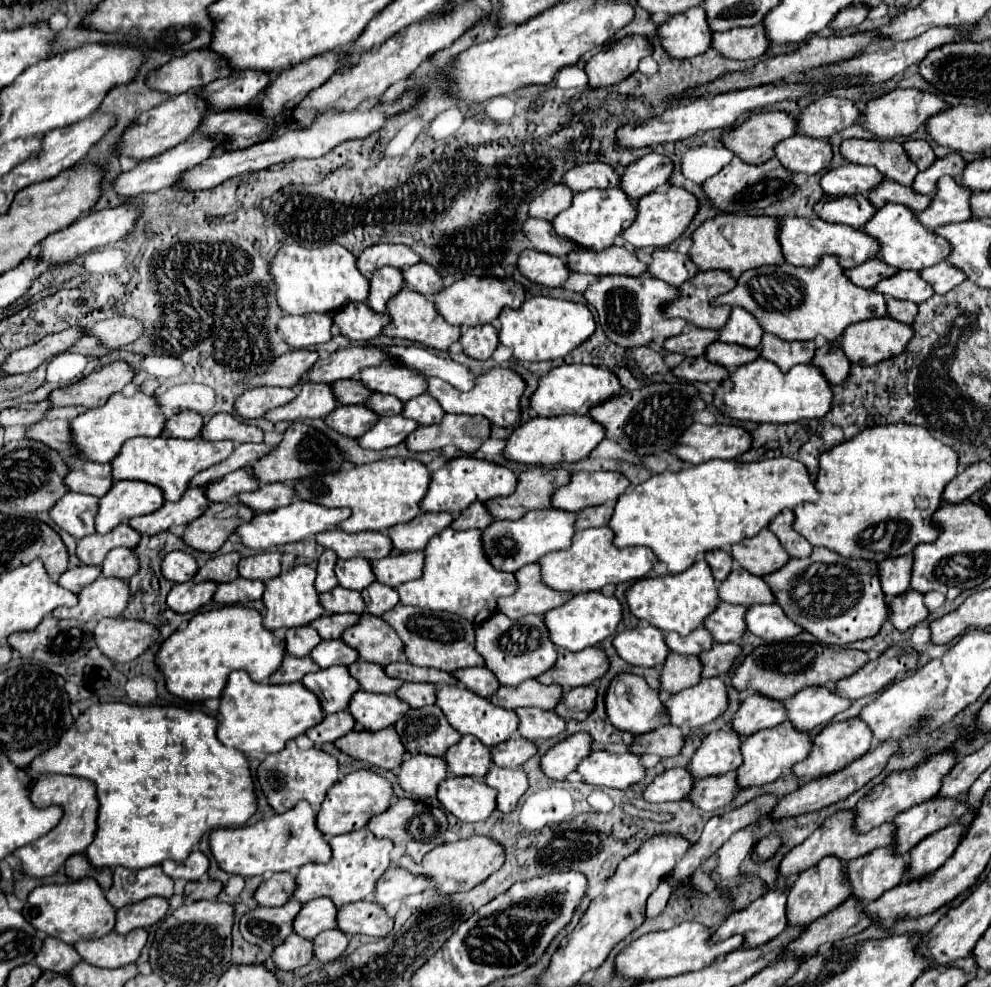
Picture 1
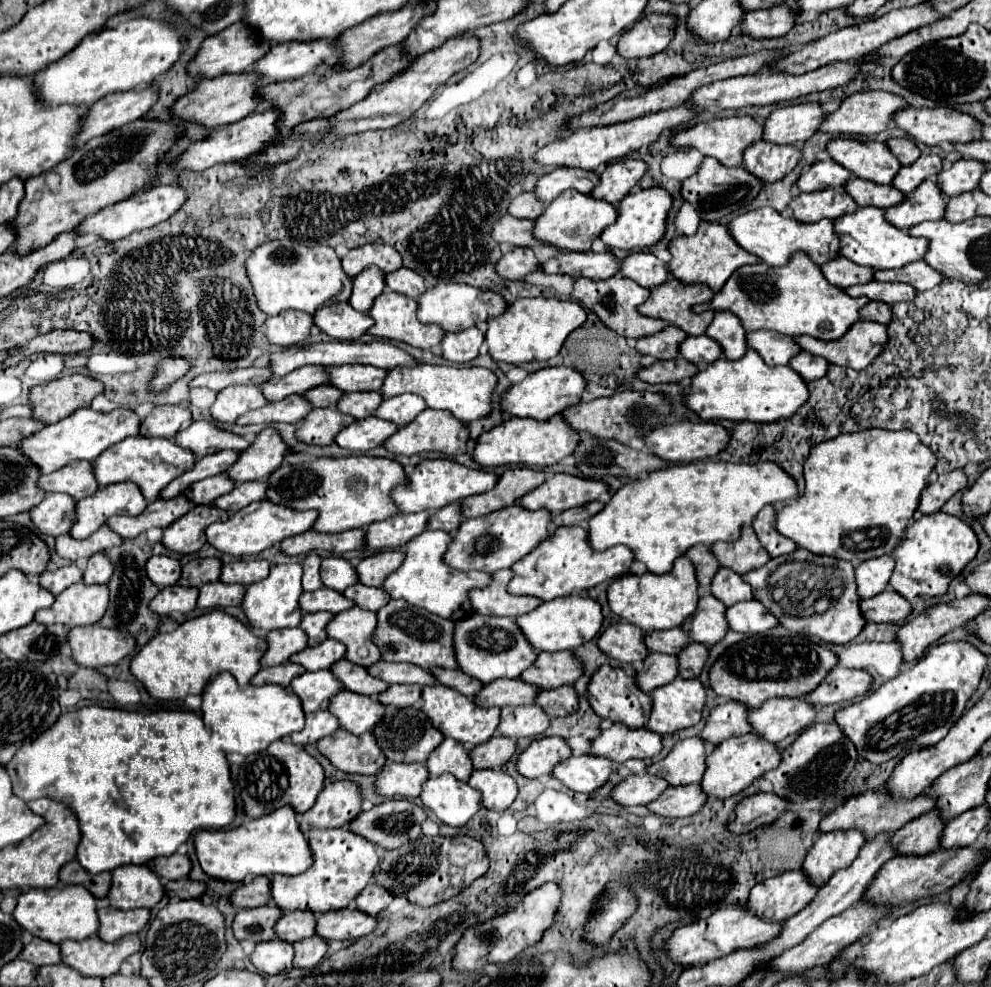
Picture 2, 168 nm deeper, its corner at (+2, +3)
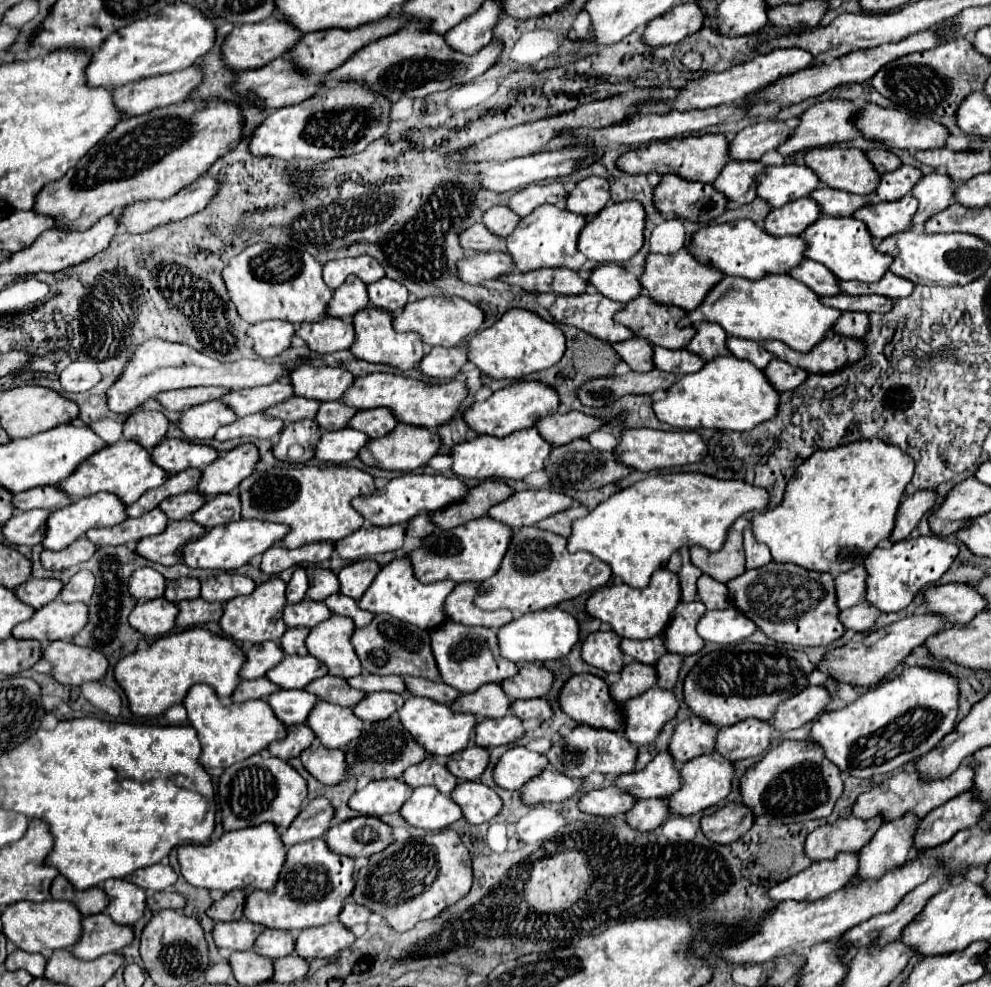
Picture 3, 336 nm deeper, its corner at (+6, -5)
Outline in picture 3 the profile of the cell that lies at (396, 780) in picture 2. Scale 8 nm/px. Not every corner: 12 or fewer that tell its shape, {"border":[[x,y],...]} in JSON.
{"border":[[374,779],[348,805],[362,815],[396,813],[412,787]]}

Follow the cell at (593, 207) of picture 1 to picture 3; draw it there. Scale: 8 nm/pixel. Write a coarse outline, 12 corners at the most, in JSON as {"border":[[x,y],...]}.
{"border":[[542,205],[508,237],[516,269],[562,267],[588,219]]}

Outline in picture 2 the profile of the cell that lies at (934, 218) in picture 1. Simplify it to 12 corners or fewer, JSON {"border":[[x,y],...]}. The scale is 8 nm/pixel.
{"border":[[934,181],[918,185],[898,207],[884,211],[886,221],[910,229],[938,221],[946,197]]}

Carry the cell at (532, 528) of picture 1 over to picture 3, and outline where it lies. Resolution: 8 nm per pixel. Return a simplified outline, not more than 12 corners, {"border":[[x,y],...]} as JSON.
{"border":[[482,517],[410,551],[422,583],[482,583],[512,527]]}

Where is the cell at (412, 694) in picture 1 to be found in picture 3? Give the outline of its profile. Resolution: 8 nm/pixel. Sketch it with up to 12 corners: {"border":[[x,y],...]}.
{"border":[[372,693],[354,707],[364,721],[388,719],[404,705],[400,693]]}

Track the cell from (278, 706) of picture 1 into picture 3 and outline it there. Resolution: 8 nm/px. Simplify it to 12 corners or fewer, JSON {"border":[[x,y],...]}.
{"border":[[210,685],[182,705],[200,763],[226,769],[286,737],[266,699],[224,705]]}

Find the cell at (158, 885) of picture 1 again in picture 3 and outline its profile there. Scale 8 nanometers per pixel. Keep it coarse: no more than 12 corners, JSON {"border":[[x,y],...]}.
{"border":[[108,879],[106,913],[114,923],[134,925],[146,909],[144,889]]}

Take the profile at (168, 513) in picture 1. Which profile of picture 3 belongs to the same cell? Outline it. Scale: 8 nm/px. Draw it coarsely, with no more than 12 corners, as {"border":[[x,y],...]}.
{"border":[[154,509],[110,529],[90,529],[86,537],[100,545],[126,545],[158,535],[168,525]]}

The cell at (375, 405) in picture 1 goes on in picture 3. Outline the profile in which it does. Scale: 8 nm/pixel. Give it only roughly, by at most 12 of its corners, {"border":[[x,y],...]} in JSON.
{"border":[[342,401],[320,405],[316,421],[326,431],[344,429],[354,407]]}

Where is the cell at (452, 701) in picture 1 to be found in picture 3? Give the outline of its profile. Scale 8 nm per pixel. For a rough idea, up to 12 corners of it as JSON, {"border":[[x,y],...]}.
{"border":[[408,697],[402,725],[432,755],[470,743],[476,715]]}

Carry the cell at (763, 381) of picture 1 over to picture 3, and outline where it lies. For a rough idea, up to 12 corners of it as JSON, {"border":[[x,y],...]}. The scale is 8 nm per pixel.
{"border":[[734,355],[682,375],[654,413],[674,429],[750,431],[780,393]]}

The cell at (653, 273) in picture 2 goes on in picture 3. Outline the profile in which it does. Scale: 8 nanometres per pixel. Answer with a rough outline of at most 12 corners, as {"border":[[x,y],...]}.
{"border":[[600,265],[588,279],[602,295],[628,303],[640,277],[622,265]]}

